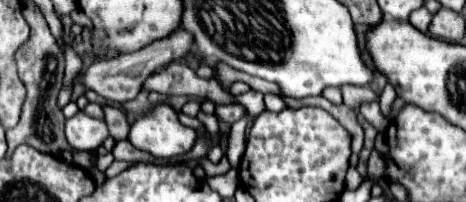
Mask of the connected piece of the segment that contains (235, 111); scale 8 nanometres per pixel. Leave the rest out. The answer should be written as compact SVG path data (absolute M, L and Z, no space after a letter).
M218 104L216 106L216 118L220 122L228 122L228 124L234 124L236 120L240 120L244 114L244 108L238 106L238 104Z

